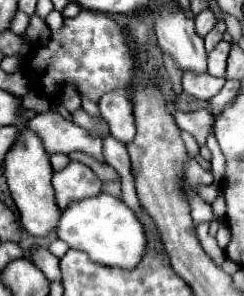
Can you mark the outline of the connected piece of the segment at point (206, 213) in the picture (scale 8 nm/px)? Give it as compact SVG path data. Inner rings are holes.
M189 194L189 206L191 206L191 216L193 216L193 222L195 224L201 224L201 222L211 222L211 220L217 220L213 208L209 204L205 204L203 200L199 200L197 194Z

